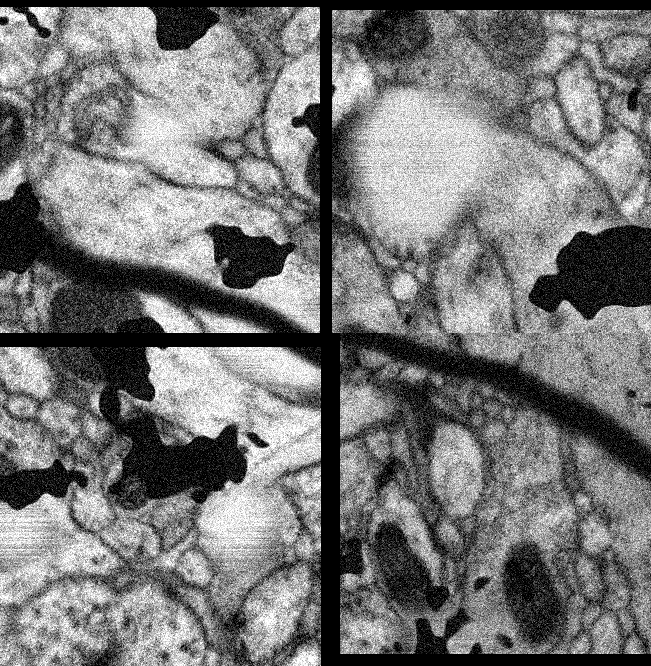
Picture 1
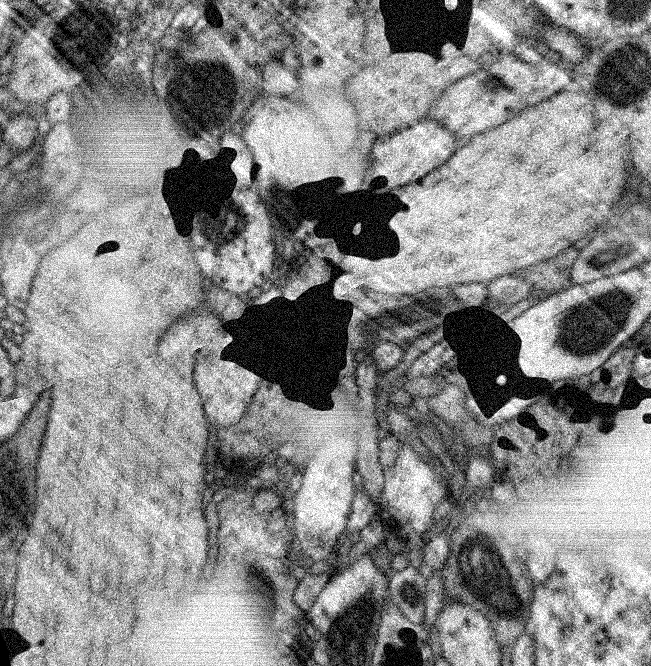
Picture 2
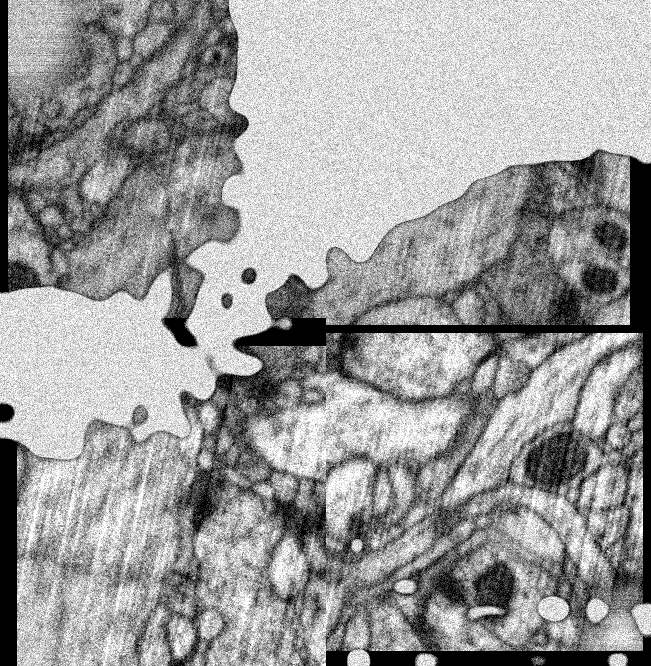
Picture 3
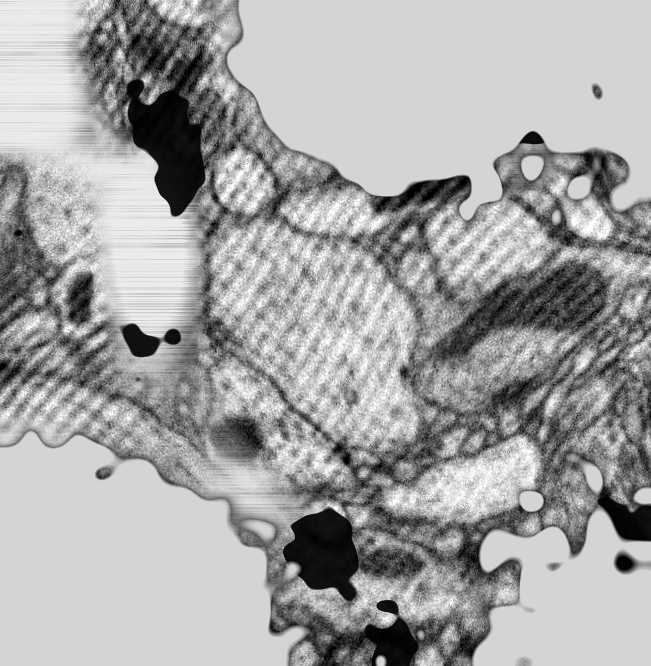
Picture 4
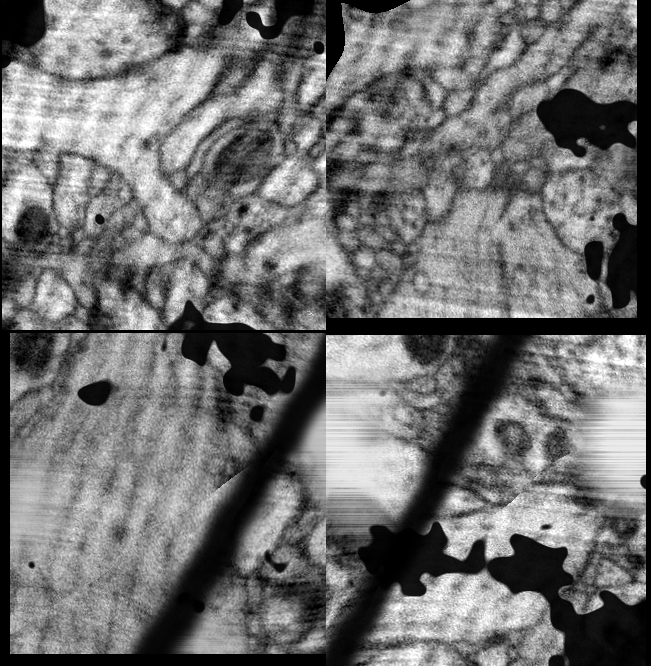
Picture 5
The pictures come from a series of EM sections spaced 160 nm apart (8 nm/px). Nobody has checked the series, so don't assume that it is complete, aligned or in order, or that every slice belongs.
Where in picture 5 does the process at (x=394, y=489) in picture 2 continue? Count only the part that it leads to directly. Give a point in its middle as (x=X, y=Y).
(x=80, y=178)

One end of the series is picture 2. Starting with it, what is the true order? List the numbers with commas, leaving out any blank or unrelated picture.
2, 1, 5, 3, 4

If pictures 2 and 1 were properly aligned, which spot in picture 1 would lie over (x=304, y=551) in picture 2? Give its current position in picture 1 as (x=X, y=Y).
(x=463, y=505)

